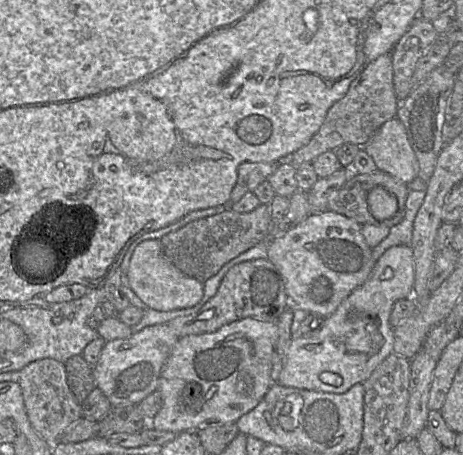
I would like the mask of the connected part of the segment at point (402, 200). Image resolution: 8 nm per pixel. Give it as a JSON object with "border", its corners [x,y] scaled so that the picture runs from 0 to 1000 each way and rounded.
{"border":[[[819,371],[788,382],[758,380],[747,402],[715,426],[706,459],[758,479],[778,495],[821,495],[793,448],[795,424],[812,409],[832,413],[853,431],[860,459],[875,464],[883,409]]]}

